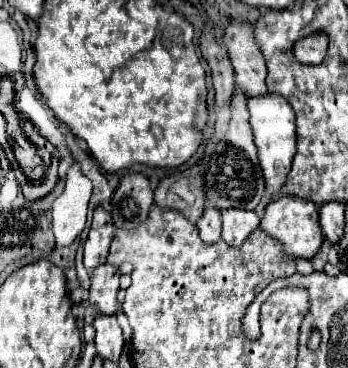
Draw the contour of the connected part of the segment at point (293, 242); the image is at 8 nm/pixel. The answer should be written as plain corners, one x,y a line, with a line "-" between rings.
287,195
287,197
279,197
279,199
273,199
267,207
265,207
265,215
261,219
261,229
277,239
285,253
287,255
293,255
295,259
313,259
315,253
319,251
321,243
323,243
323,233
321,233
321,227
319,227
319,211
317,211
317,205
309,199
303,199
303,197
293,197
293,195

